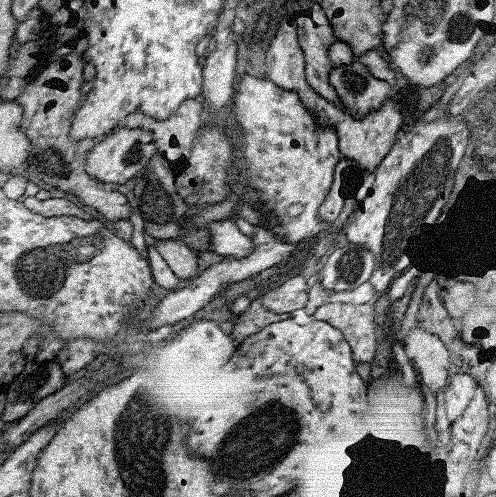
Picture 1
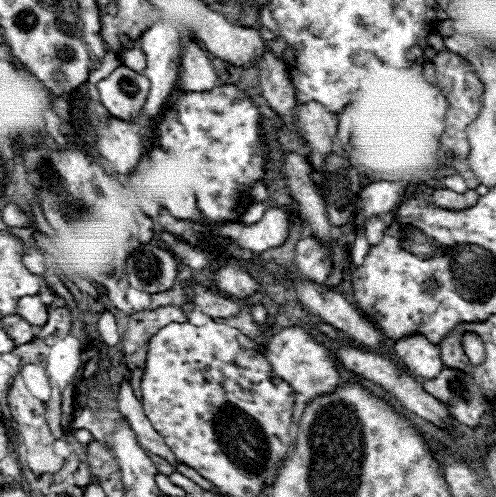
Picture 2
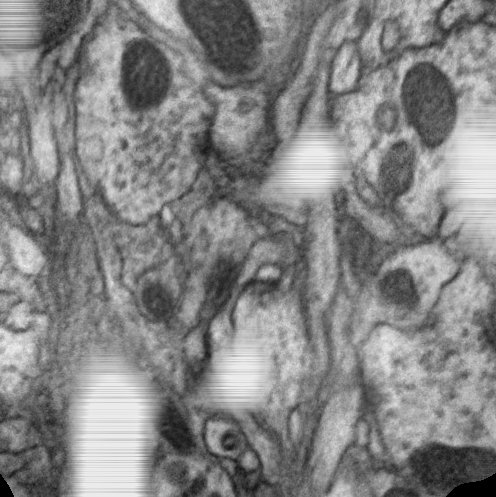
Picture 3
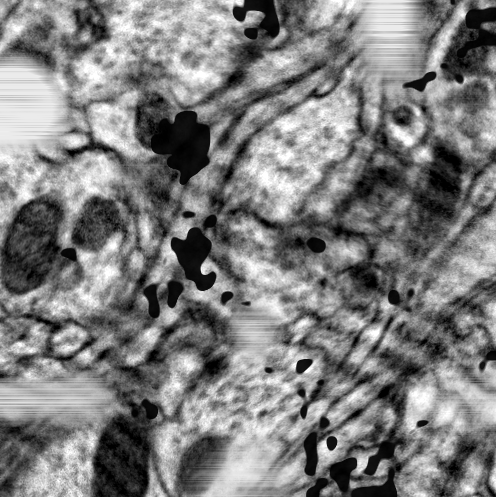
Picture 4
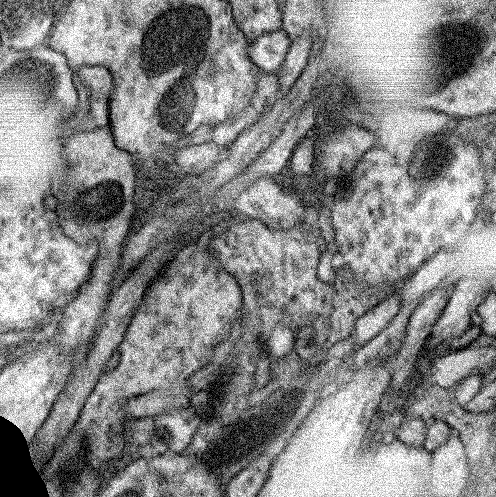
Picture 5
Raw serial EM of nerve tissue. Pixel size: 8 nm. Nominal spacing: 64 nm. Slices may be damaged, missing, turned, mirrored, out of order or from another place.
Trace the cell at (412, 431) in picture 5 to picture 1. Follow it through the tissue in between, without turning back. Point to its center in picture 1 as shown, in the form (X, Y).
(457, 301)

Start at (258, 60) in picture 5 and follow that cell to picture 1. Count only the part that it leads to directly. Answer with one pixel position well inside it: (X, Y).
(73, 355)

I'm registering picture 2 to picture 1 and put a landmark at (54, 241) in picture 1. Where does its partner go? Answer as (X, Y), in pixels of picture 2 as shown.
(454, 238)

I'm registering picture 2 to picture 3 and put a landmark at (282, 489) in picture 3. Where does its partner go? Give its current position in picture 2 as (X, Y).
(154, 22)

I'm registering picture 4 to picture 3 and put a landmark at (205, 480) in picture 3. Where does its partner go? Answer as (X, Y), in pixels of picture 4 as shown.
(448, 96)

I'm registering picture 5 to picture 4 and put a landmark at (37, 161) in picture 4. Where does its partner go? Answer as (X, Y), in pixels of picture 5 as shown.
(108, 61)

